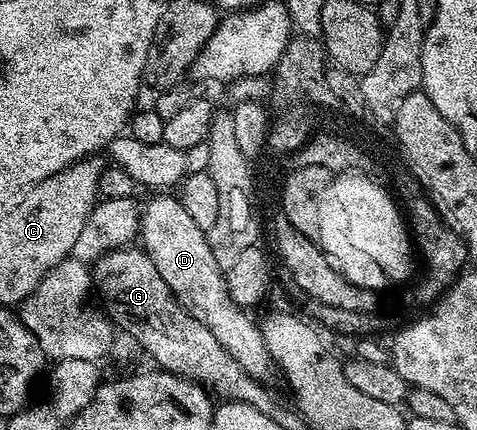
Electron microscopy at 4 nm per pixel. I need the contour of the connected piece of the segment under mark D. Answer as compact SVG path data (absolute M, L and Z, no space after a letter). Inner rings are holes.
M153 194L140 209L139 244L143 251L155 262L155 270L159 270L159 278L167 282L173 291L177 303L191 314L219 341L219 346L251 374L251 378L265 382L269 375L274 375L275 368L269 358L269 351L261 333L261 324L253 321L248 311L238 308L227 290L225 272L215 262L211 254L209 237L193 219L183 210L180 199L173 194Z

